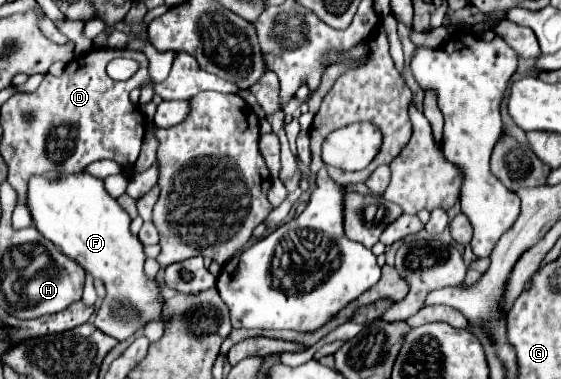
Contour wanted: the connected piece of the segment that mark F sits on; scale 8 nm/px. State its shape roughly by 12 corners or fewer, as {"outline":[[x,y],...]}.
{"outline":[[86,171],[32,175],[38,233],[106,283],[124,341],[160,321],[128,213]]}

